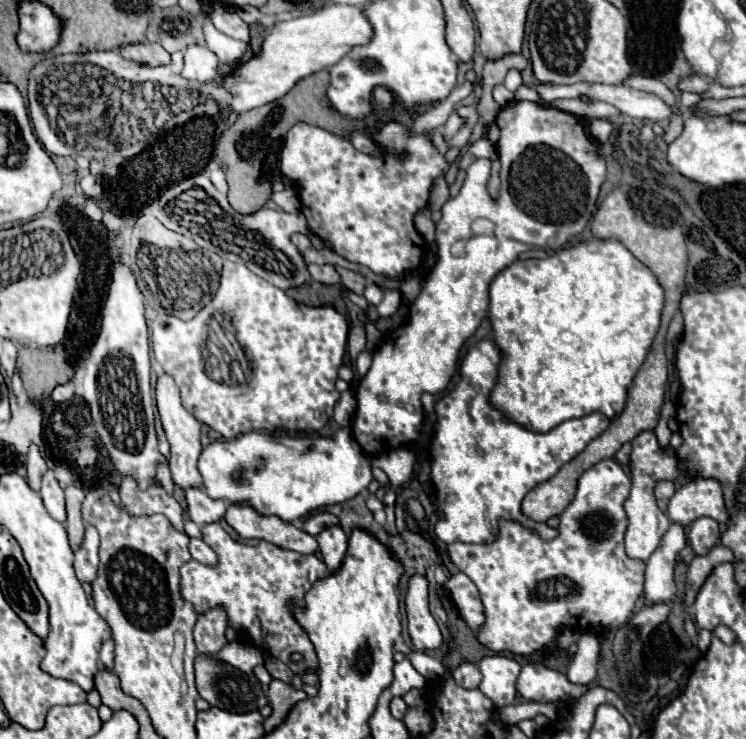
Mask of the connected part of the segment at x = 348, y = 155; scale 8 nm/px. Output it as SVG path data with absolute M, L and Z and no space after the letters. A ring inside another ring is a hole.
M296 123L284 143L282 149L282 173L292 179L302 191L302 213L308 219L310 231L318 235L326 247L334 249L338 255L352 263L366 265L376 275L398 279L406 269L414 269L422 261L422 245L424 239L418 235L414 227L414 215L428 205L430 187L438 175L448 169L448 163L442 153L438 153L428 135L410 137L408 131L400 123L388 123L380 129L380 133L372 135L374 141L380 141L382 151L378 155L364 155L356 151L346 137L338 137L332 133L324 133L320 127L312 127L306 123ZM406 151L406 157L400 157Z

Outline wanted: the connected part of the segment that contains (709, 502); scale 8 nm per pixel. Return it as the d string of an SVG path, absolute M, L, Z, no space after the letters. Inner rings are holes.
M702 477L686 483L670 499L666 515L672 523L678 523L682 527L688 527L692 521L700 517L712 517L716 521L726 523L728 513L724 509L720 483Z

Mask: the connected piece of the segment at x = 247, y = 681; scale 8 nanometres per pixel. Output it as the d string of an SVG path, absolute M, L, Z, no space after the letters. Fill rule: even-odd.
M198 655L194 661L194 671L196 671L196 689L202 699L206 699L212 707L230 711L230 713L250 713L258 711L266 705L266 695L262 691L262 685L254 679L250 679L246 673L240 669L218 661L212 655Z

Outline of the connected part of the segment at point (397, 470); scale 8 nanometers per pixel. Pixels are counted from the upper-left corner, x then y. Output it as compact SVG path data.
M396 449L392 453L372 459L372 465L380 467L388 475L390 487L382 501L384 505L395 506L395 489L410 479L414 461L416 461L416 455L410 449Z

